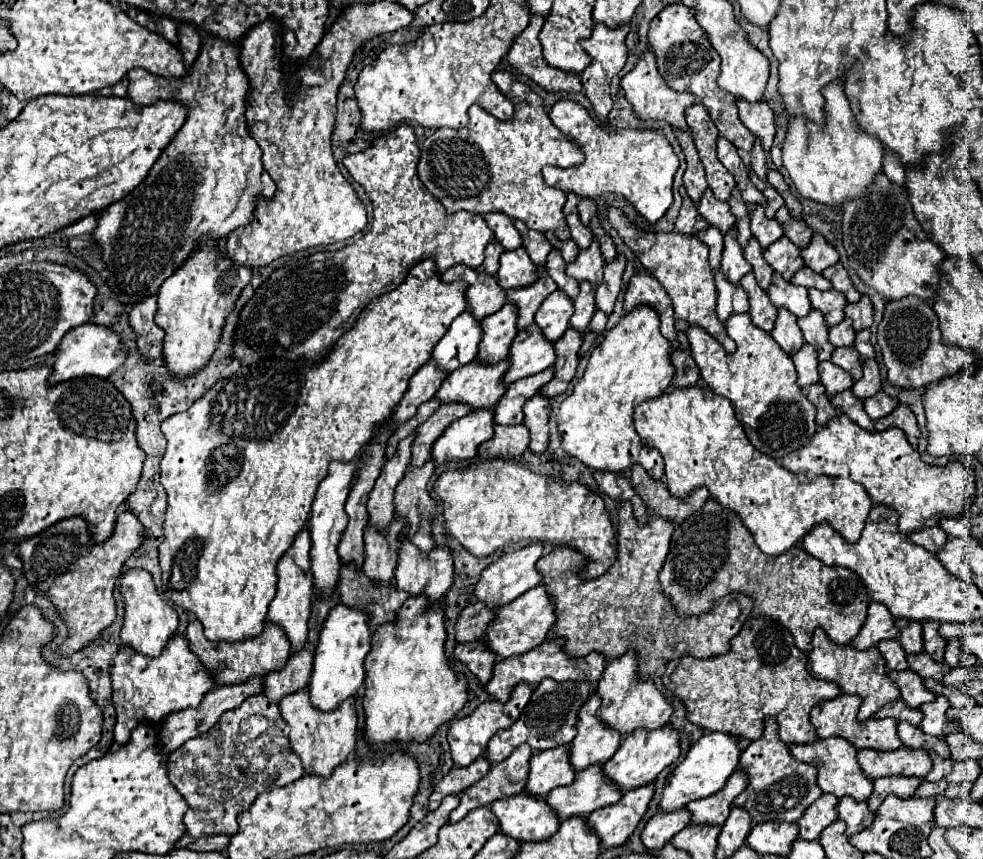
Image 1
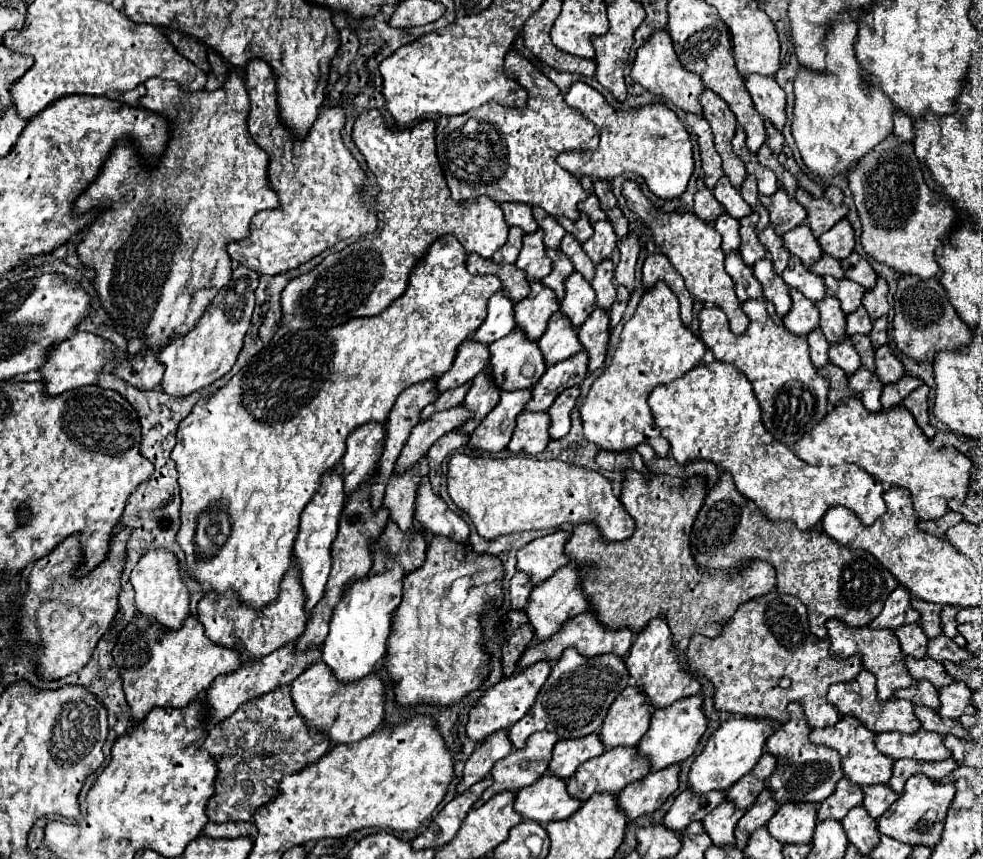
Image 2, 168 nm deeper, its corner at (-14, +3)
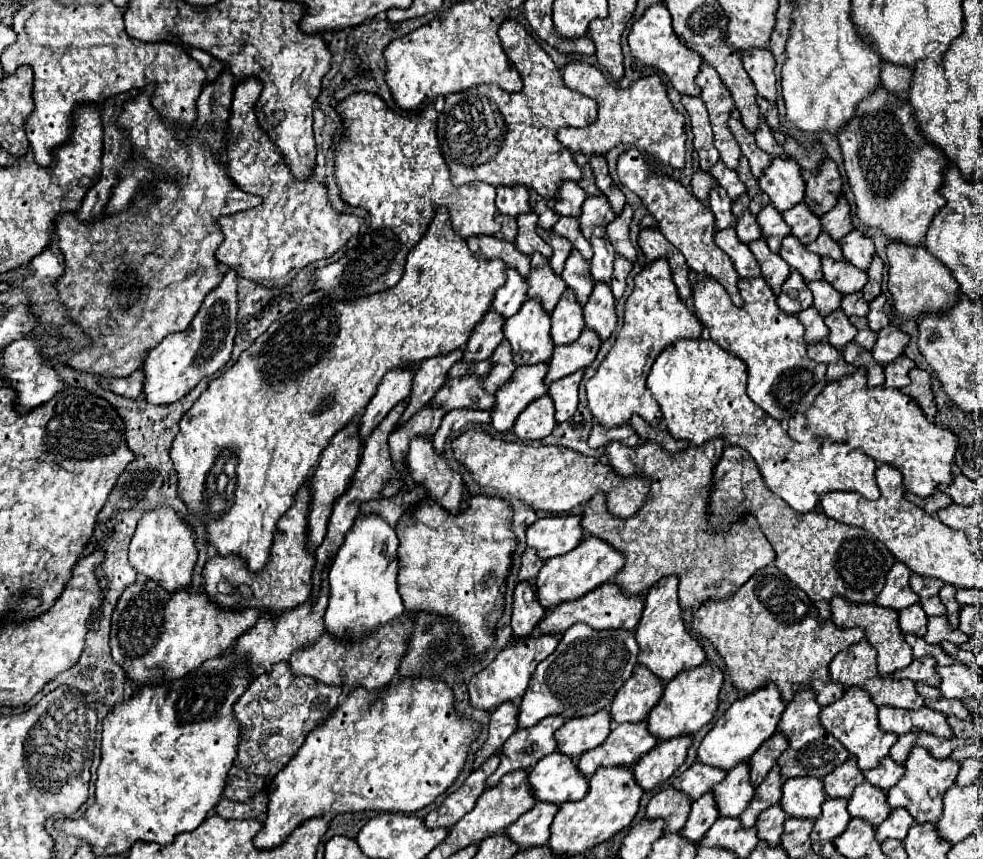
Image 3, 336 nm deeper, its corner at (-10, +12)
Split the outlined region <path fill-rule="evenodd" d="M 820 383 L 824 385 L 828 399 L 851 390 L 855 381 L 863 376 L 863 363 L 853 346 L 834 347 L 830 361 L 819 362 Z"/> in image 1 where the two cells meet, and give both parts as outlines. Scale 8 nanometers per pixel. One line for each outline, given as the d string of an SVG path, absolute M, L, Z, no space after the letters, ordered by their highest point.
M853 346L834 347L830 362L848 372L855 381L860 380L863 376L863 363Z
M830 361L819 362L818 373L820 376L820 383L824 385L828 399L833 398L833 396L845 390L851 390L852 385L855 384L855 380L848 372L835 366Z

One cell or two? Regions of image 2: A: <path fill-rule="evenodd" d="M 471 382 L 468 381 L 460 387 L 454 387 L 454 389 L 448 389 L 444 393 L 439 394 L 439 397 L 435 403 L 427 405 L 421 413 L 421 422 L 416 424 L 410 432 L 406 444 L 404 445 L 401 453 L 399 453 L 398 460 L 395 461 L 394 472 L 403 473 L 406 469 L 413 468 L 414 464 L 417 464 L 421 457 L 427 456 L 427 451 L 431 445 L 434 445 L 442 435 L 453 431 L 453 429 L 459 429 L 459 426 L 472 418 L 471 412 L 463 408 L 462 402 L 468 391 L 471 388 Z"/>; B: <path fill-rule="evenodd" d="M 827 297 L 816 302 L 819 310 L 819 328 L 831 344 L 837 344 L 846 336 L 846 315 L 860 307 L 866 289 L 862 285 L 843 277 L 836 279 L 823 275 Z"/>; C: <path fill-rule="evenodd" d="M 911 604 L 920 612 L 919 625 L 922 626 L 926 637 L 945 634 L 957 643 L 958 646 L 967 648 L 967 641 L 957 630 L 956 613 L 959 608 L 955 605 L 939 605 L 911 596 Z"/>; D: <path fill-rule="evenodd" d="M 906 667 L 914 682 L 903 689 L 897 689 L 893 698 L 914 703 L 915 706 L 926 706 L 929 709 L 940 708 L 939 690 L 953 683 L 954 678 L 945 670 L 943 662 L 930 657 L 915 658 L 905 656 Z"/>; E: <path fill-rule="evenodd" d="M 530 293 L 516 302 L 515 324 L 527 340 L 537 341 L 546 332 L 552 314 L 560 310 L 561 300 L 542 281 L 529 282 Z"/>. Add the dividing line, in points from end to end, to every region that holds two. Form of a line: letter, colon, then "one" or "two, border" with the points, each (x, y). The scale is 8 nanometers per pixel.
A: two, border (460, 405), (436, 411), (421, 421)
B: two, border (827, 296), (834, 296), (846, 314)
C: two, border (942, 606), (939, 617), (943, 633)
D: two, border (914, 680), (925, 679), (938, 690)
E: one

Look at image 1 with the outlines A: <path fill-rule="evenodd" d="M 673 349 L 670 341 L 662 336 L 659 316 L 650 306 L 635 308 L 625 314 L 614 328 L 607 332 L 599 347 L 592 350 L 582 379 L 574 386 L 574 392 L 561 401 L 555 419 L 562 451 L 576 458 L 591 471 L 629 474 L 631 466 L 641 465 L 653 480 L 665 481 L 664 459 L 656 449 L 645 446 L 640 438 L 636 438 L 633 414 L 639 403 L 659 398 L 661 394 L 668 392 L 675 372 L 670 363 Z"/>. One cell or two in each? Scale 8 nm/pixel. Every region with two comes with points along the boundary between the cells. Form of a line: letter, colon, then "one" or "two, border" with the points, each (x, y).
A: one

